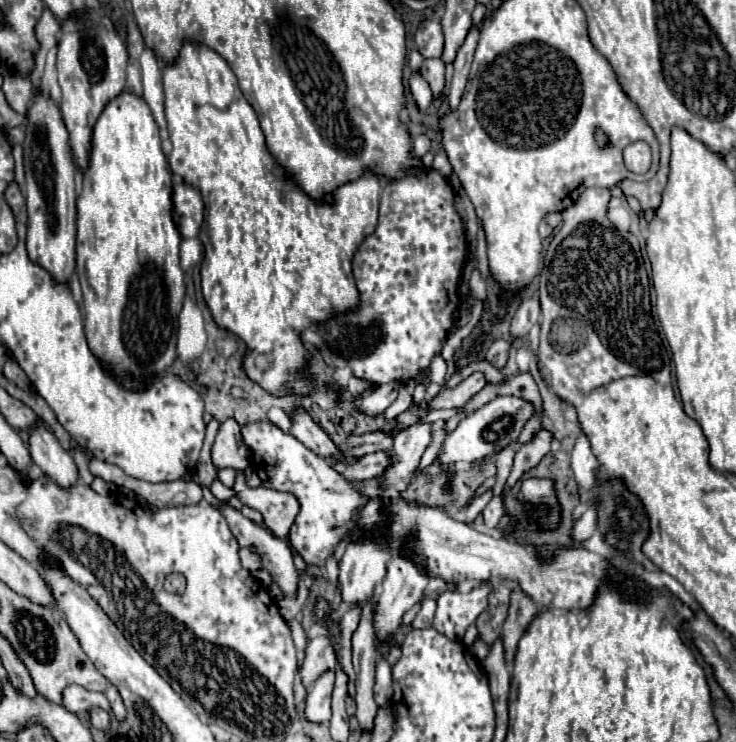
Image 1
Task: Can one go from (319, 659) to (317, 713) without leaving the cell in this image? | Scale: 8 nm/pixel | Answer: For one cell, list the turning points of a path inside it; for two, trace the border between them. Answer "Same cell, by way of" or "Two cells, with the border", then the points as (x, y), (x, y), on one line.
Two cells, with the border (308, 691), (313, 687), (313, 684), (317, 681), (317, 678), (320, 678), (323, 674), (329, 673), (330, 671), (334, 671)

